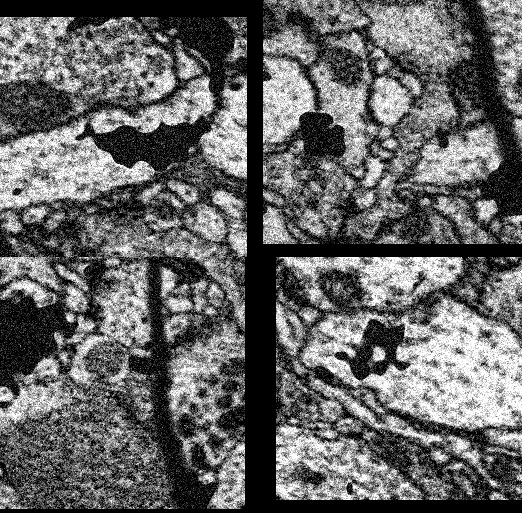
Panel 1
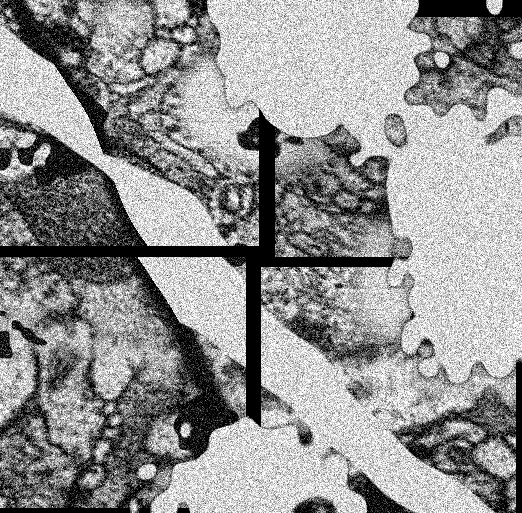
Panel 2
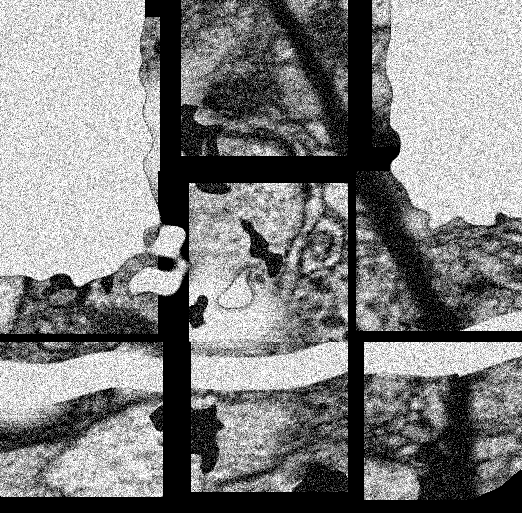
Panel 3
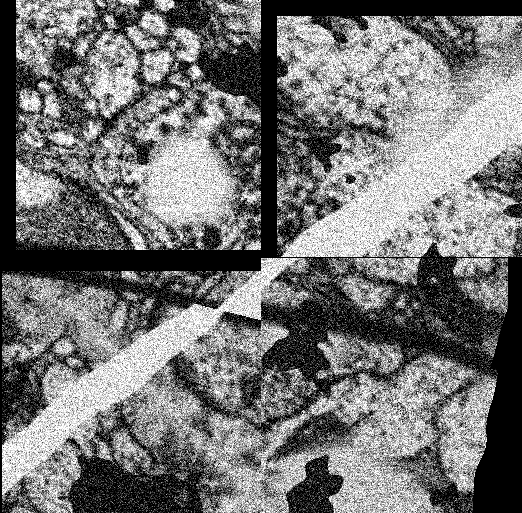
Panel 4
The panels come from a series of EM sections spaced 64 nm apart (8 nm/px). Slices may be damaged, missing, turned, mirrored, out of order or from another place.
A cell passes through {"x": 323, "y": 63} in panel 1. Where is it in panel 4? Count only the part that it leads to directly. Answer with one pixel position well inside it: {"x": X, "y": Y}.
{"x": 55, "y": 474}

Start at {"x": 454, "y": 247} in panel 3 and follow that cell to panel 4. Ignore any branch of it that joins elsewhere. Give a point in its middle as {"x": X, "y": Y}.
{"x": 33, "y": 137}

